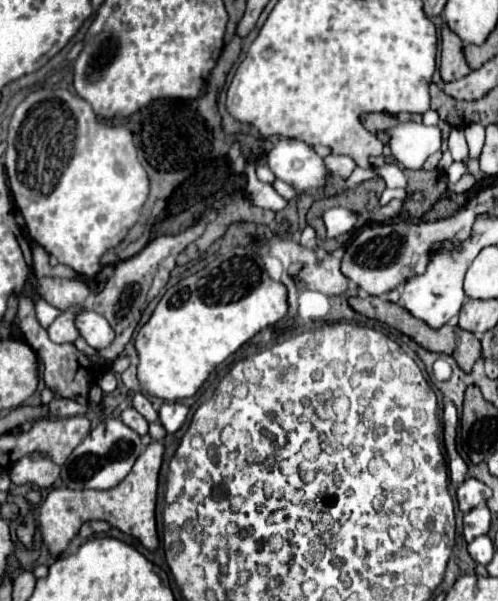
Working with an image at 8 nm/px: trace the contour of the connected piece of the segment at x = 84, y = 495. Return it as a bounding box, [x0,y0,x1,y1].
[39,442,163,556]

